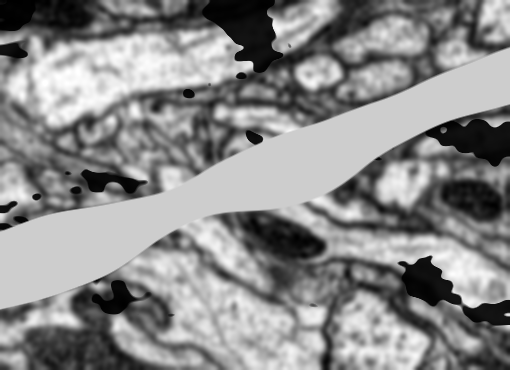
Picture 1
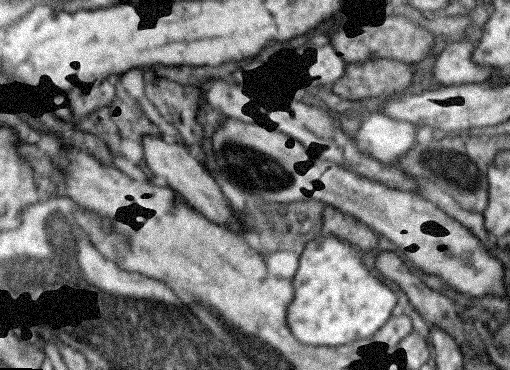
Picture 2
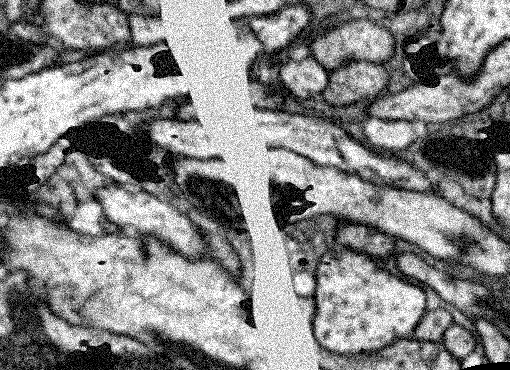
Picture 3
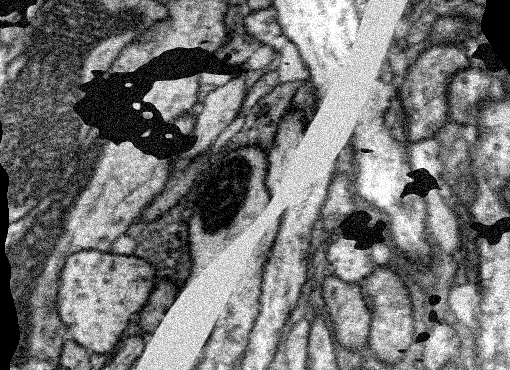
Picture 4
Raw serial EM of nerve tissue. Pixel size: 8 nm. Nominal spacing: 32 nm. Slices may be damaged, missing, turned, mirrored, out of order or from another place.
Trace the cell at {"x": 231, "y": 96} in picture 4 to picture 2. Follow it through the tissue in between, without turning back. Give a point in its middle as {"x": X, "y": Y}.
{"x": 196, "y": 187}

